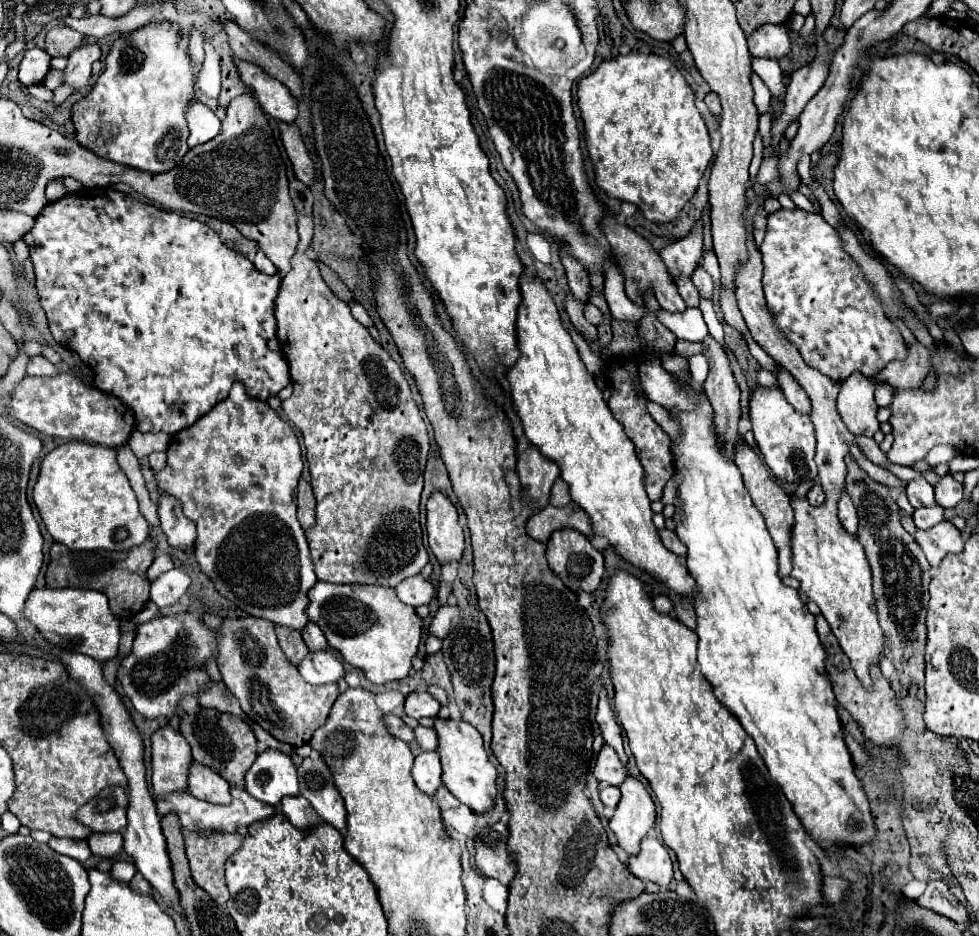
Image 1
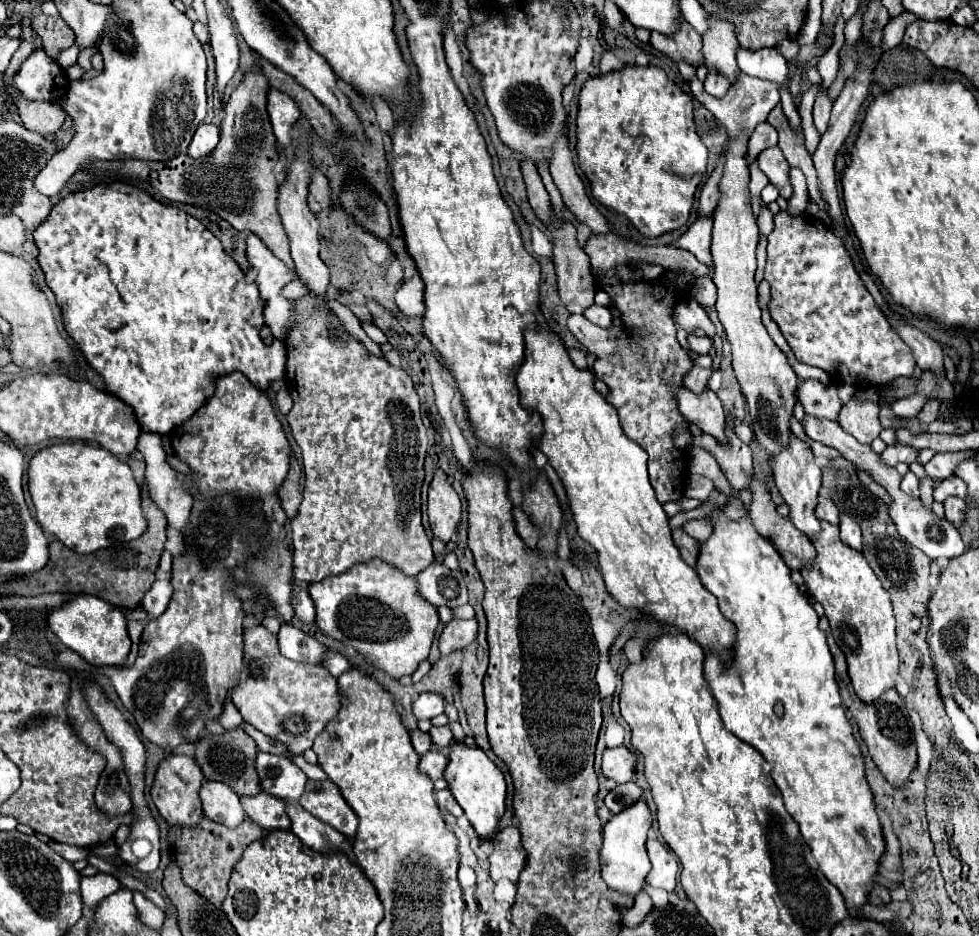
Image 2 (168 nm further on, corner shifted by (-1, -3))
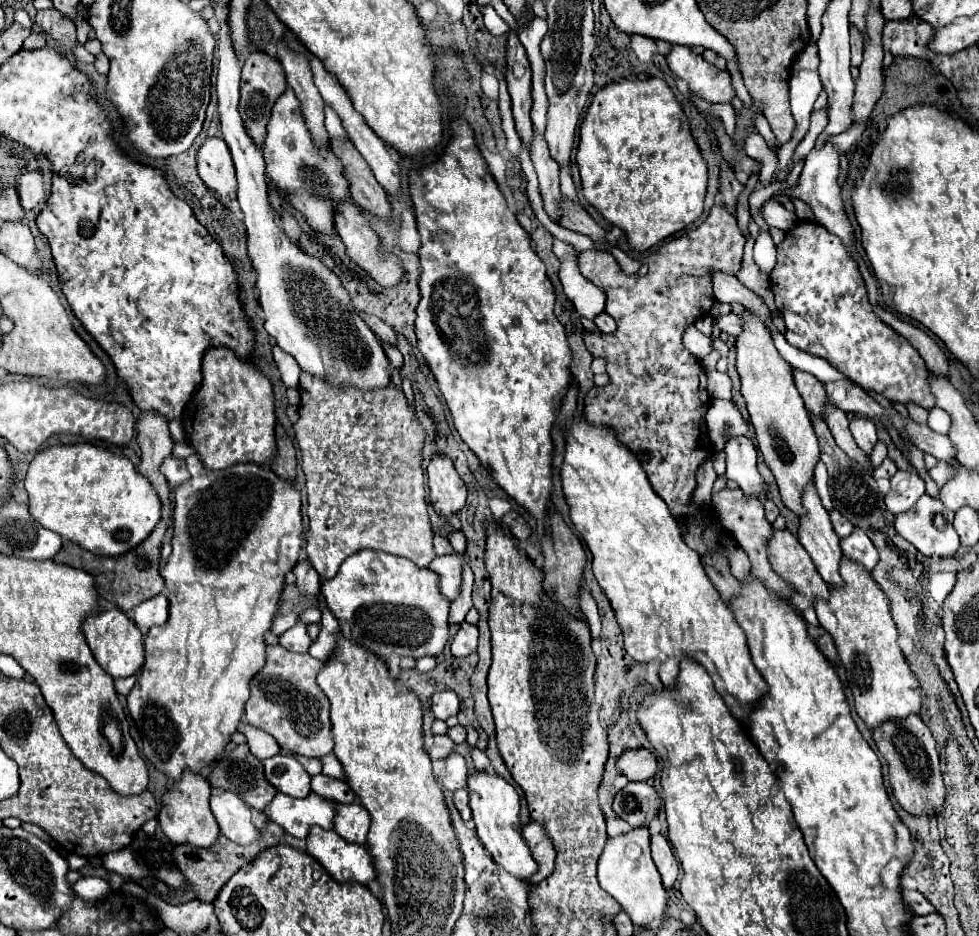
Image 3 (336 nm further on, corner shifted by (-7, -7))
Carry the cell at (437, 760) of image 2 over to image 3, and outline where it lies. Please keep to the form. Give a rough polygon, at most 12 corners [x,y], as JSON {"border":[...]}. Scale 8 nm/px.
{"border":[[458,753],[446,757],[442,783],[448,791],[466,787],[468,767]]}

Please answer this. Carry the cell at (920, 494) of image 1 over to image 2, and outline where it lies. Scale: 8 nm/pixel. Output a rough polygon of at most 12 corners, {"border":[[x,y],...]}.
{"border":[[908,473],[900,489],[918,499],[920,489],[918,489],[918,479],[914,473]]}

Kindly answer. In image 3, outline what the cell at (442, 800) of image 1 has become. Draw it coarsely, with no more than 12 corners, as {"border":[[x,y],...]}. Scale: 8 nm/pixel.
{"border":[[454,791],[454,805],[464,821],[472,819],[468,791]]}

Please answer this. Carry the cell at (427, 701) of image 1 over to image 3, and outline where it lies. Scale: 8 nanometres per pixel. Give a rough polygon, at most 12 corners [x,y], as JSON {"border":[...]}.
{"border":[[454,691],[432,695],[436,719],[448,719],[460,711],[460,699]]}

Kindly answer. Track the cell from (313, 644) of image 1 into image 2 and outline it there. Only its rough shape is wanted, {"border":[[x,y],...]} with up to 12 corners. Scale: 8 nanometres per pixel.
{"border":[[294,589],[294,611],[302,625],[314,625],[316,613],[308,591]]}

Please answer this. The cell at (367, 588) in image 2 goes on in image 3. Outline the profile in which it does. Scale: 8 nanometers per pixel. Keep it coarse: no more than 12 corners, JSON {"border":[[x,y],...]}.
{"border":[[380,551],[322,581],[352,639],[388,659],[440,655],[436,573]]}

